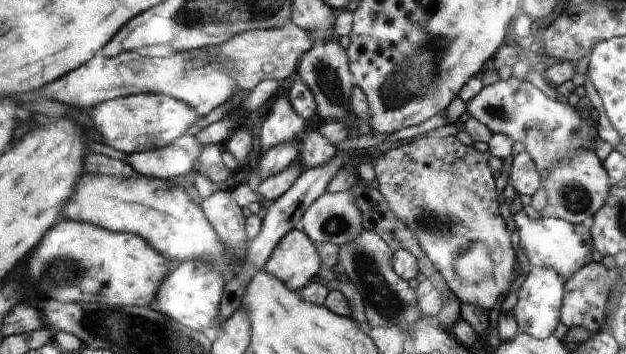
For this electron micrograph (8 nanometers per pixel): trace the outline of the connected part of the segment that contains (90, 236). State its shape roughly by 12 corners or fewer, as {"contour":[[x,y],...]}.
{"contour":[[60,222],[36,250],[64,304],[148,306],[170,274],[146,240]]}

